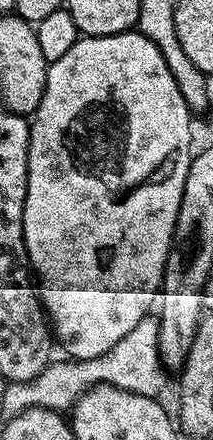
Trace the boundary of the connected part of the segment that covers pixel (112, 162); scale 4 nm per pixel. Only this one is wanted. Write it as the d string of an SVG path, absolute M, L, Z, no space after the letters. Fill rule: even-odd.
M103 32L100 38L87 38L87 36L78 38L73 44L73 48L69 48L69 52L65 52L65 56L61 56L61 60L48 65L47 87L44 88L41 100L34 107L34 110L35 119L32 117L29 122L31 135L27 145L27 191L25 192L25 208L23 209L23 239L27 249L27 261L30 262L34 277L37 279L37 293L49 319L49 325L54 337L57 339L58 345L59 342L63 345L64 352L62 353L72 359L88 359L101 356L103 353L109 352L119 340L125 340L125 336L129 336L129 332L133 332L137 328L137 324L148 317L146 315L147 309L154 302L156 305L157 295L164 285L162 282L163 278L165 279L167 256L171 253L175 236L175 225L177 224L177 212L181 208L181 196L185 192L185 178L189 176L189 168L193 157L193 149L191 150L191 121L193 121L193 115L181 96L181 88L177 88L177 80L173 80L169 64L165 62L165 56L159 51L157 44L153 44L153 40L149 40L144 34L138 32Z

